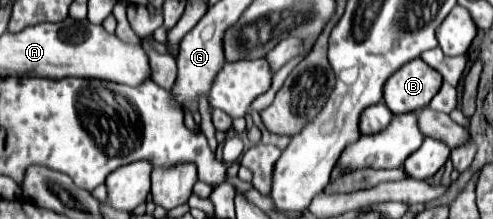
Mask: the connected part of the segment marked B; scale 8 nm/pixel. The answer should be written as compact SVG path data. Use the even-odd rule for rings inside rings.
M413 59L387 79L383 85L383 101L395 115L427 107L439 91L441 81L441 75L433 67L421 59Z

